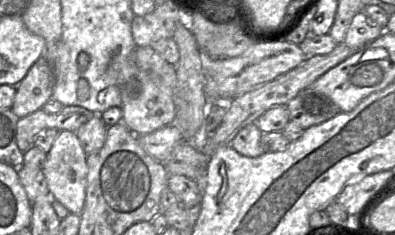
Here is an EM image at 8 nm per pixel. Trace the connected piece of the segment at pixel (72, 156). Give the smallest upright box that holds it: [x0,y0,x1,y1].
[43,131,88,215]

